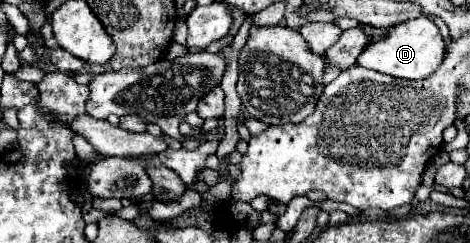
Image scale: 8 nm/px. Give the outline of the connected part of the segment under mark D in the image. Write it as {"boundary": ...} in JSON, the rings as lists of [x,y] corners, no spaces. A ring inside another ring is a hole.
{"boundary":[[[419,16],[415,20],[407,20],[393,26],[385,42],[375,42],[373,46],[367,46],[359,54],[357,64],[381,74],[389,74],[393,78],[425,80],[441,66],[443,58],[445,58],[445,42],[439,34],[439,28],[427,16]]]}

